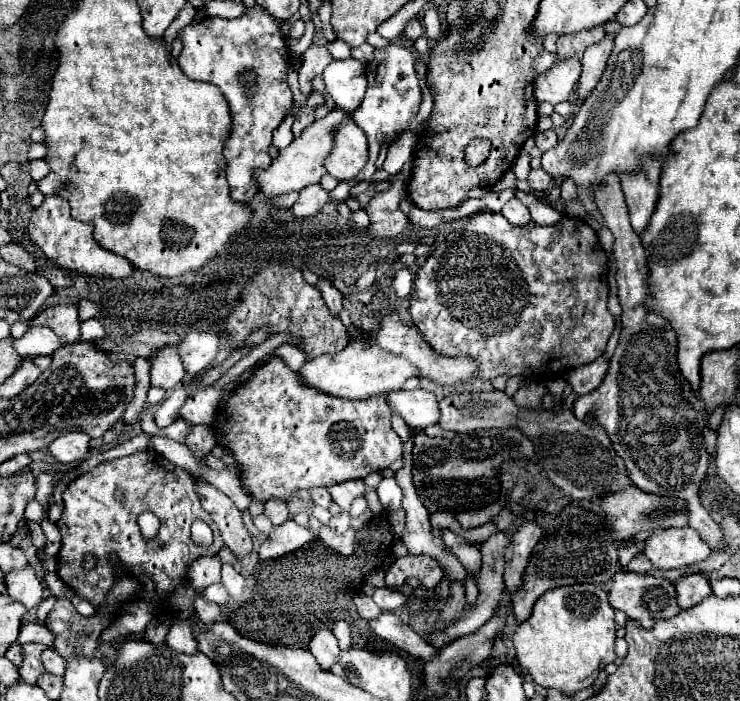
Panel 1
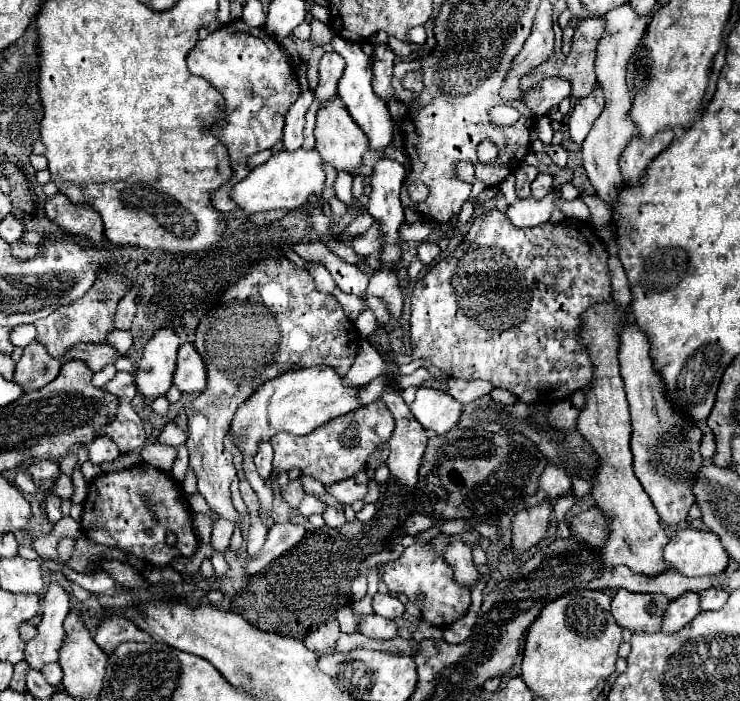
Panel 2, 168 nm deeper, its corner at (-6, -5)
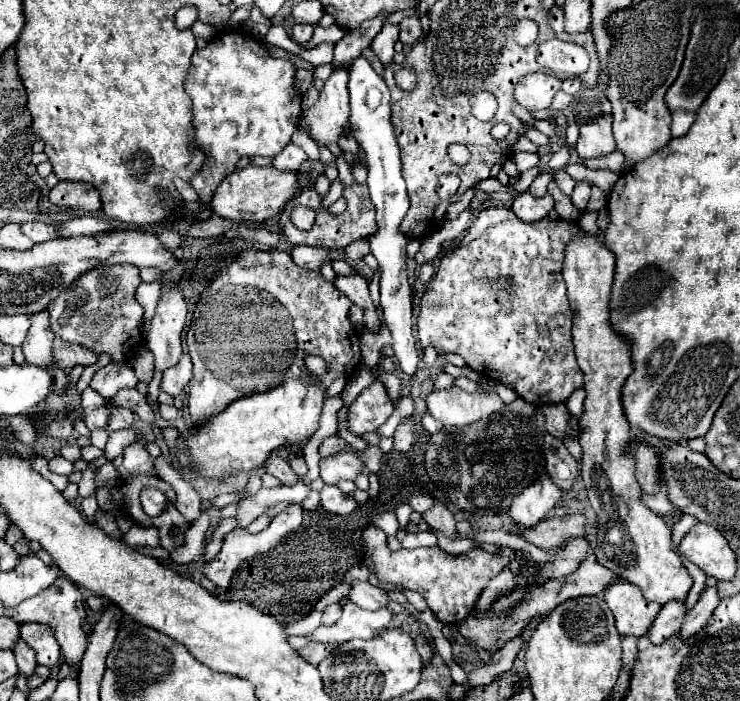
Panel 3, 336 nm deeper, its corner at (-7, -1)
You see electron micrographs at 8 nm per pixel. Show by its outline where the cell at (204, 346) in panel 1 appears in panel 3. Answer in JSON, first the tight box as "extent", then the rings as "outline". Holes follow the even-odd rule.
{"extent":[160,353,192,397],"outline":[[[184,353],[174,367],[164,371],[160,389],[166,391],[168,395],[176,397],[176,395],[182,393],[182,389],[188,385],[190,379],[192,379],[192,361],[190,361],[190,355]]]}

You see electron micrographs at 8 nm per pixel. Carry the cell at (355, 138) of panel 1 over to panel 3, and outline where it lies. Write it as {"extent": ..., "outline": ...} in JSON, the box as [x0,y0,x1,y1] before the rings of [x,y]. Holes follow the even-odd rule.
{"extent":[300,67,348,145],"outline":[[[334,67],[326,79],[320,99],[302,115],[300,125],[308,127],[314,139],[322,145],[336,143],[338,137],[348,129],[348,69]]]}

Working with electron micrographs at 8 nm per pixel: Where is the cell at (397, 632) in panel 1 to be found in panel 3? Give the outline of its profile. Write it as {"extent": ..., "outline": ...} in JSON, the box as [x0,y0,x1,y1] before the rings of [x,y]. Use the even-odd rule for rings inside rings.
{"extent":[306,601,392,645],"outline":[[[348,601],[344,605],[342,617],[334,625],[330,627],[320,625],[318,629],[314,629],[314,633],[308,633],[306,637],[316,643],[334,643],[334,645],[340,645],[352,639],[372,639],[376,637],[376,633],[388,627],[390,619],[392,619],[392,613],[388,609],[366,611],[354,605],[352,601]]]}

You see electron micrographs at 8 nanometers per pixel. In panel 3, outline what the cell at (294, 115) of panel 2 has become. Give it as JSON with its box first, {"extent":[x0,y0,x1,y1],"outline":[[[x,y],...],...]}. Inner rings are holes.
{"extent":[272,143,306,171],"outline":[[[294,143],[286,145],[282,149],[282,153],[272,159],[276,169],[294,169],[294,171],[298,171],[304,161],[306,161],[306,153],[300,147],[296,147]]]}

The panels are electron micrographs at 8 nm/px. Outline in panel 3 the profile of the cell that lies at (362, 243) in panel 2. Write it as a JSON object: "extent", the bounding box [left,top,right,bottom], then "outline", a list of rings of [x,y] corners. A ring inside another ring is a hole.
{"extent":[344,239,370,259],"outline":[[[358,239],[358,241],[350,243],[344,251],[346,251],[346,257],[348,257],[348,259],[362,259],[364,255],[368,255],[368,253],[370,253],[368,239]]]}

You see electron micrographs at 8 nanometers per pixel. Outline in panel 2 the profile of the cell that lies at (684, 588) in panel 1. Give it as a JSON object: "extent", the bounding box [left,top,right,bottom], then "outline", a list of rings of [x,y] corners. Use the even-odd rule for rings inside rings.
{"extent":[661,593,701,633],"outline":[[[685,593],[685,595],[673,599],[667,607],[661,629],[665,633],[675,633],[681,627],[685,627],[689,621],[693,621],[699,615],[699,611],[701,611],[699,601],[701,601],[701,595],[697,595],[697,593]]]}

